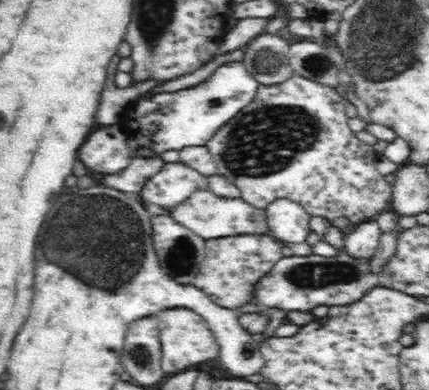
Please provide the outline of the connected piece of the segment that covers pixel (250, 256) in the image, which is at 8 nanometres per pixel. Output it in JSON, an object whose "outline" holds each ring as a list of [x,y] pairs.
{"outline":[[[242,234],[206,240],[206,258],[202,262],[192,285],[201,289],[215,304],[236,311],[245,304],[256,304],[254,294],[259,278],[284,257],[281,254],[282,241],[277,241],[271,234]]]}

